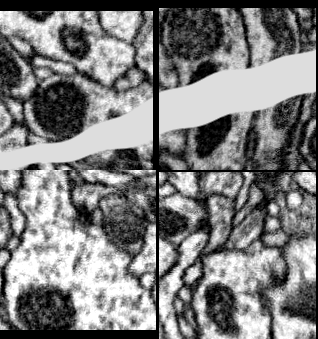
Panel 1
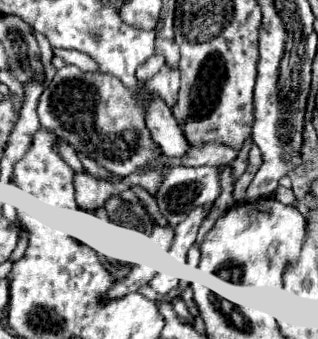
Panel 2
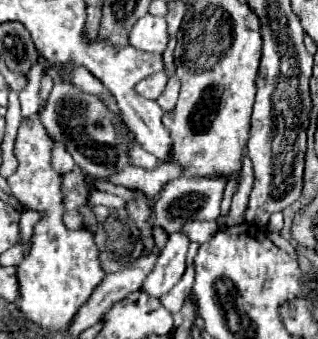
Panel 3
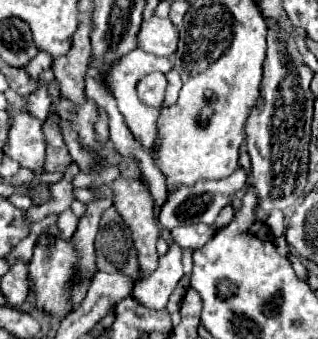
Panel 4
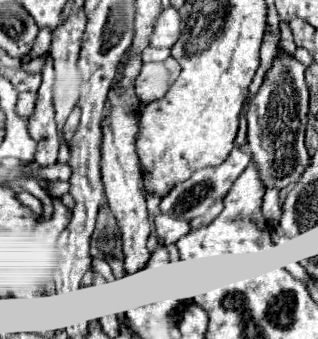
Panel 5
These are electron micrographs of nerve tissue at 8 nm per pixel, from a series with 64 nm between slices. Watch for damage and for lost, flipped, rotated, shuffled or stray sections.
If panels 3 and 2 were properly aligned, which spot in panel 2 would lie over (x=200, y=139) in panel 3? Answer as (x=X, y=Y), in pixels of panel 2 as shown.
(x=202, y=127)

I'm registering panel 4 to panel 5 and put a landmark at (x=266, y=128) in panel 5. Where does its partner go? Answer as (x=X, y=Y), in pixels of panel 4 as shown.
(x=270, y=142)

